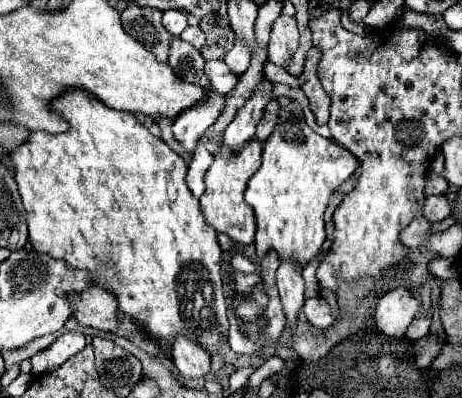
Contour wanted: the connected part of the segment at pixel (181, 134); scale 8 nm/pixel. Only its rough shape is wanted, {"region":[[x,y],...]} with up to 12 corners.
{"region":[[210,90],[202,104],[182,112],[172,132],[186,154],[222,112],[224,96]]}

